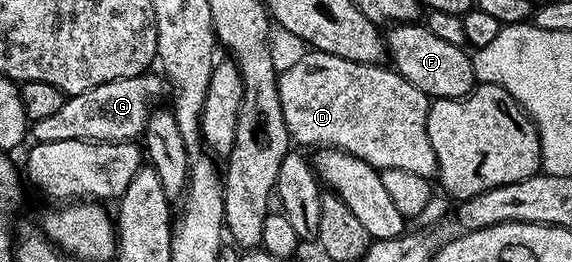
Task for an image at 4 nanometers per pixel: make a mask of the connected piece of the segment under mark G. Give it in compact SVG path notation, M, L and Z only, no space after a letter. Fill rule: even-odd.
M145 72L138 76L130 76L122 80L110 80L106 84L98 84L98 88L90 88L81 94L65 97L62 108L54 112L54 116L45 116L43 120L32 122L30 134L36 142L53 142L54 140L86 140L87 142L131 142L143 135L148 124L150 107L164 94L166 82L159 73Z

